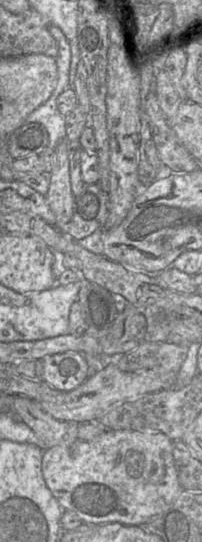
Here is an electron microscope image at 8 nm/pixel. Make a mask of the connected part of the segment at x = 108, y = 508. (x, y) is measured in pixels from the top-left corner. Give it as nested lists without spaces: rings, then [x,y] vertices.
[[[106,429],[94,440],[77,440],[70,446],[55,446],[44,450],[43,477],[62,509],[75,512],[83,523],[100,525],[118,522],[140,526],[162,513],[184,490],[179,482],[172,442],[159,431]]]

